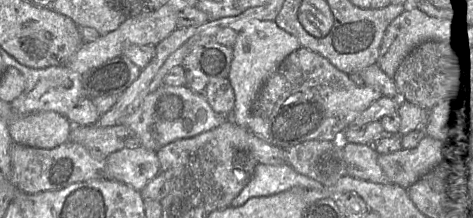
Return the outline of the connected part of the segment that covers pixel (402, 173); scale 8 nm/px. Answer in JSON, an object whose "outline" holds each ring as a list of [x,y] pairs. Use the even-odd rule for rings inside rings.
{"outline":[[[426,136],[417,147],[378,155],[377,161],[392,184],[408,189],[444,160],[443,146]]]}

